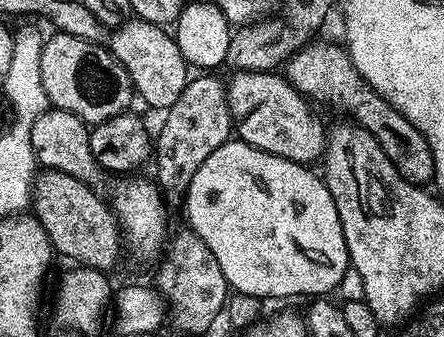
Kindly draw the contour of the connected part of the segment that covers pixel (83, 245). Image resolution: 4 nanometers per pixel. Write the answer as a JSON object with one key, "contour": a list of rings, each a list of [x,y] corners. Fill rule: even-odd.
{"contour":[[[43,170],[36,175],[30,203],[35,204],[33,215],[51,239],[60,257],[68,256],[76,265],[85,268],[111,270],[119,260],[121,229],[110,203],[98,196],[92,185],[81,182],[64,172]]]}

